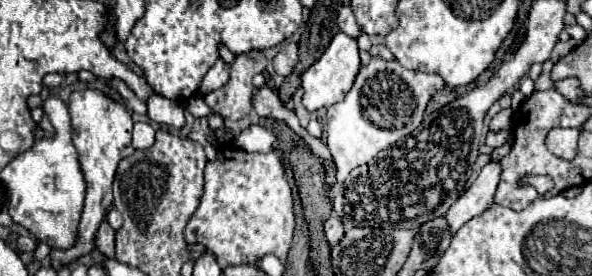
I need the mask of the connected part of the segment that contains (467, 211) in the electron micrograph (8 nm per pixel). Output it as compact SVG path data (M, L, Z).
M489 162L479 172L473 186L457 198L457 202L447 212L449 228L453 234L461 228L461 224L465 224L473 216L477 216L477 212L483 212L485 208L489 208L489 204L493 204L493 194L497 190L499 176L501 176L501 166L497 162Z

